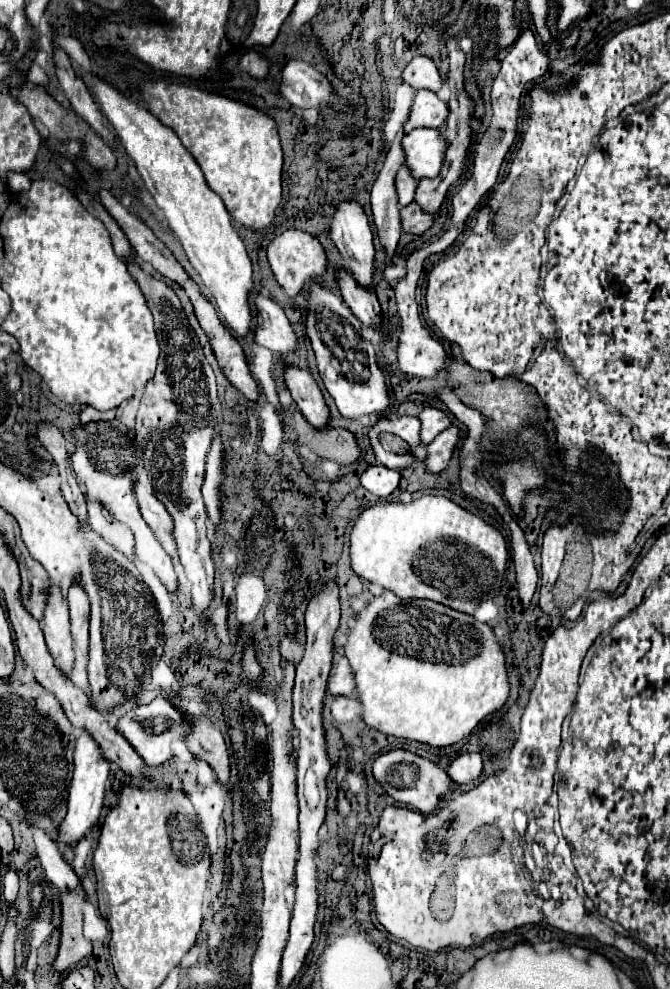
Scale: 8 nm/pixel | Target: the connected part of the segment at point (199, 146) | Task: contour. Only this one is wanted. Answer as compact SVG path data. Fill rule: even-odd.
M147 81L143 87L143 101L163 125L171 127L177 133L183 147L195 157L197 165L201 167L207 185L223 199L235 223L251 229L265 229L273 223L275 209L281 205L283 151L277 135L277 125L269 115L249 105L231 101L223 95L213 95L193 85L177 85L171 81Z

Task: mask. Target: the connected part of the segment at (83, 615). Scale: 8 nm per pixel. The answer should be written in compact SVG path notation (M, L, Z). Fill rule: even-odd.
M73 583L69 587L67 601L69 601L71 633L75 641L77 661L83 661L87 657L87 647L89 647L89 599L81 583Z

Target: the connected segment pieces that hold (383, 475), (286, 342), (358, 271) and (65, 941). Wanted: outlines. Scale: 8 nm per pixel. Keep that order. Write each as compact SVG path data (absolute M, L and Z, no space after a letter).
M371 465L367 467L361 477L359 483L363 489L367 489L369 493L373 493L375 497L389 497L391 491L395 491L399 487L399 471L391 471L383 465Z
M263 295L255 297L255 307L257 307L255 315L257 325L253 329L253 341L261 347L271 349L273 353L295 351L297 335L291 323L287 321L283 309Z
M355 199L339 201L335 205L335 213L329 223L329 237L333 239L335 247L343 255L345 265L349 271L359 279L363 287L373 287L373 257L375 257L375 247L373 247L373 233L367 221L367 215L363 213L363 207Z
M63 893L63 921L61 921L61 947L59 955L53 963L57 971L69 971L79 967L83 961L91 957L91 941L83 937L83 907L85 899L77 893Z

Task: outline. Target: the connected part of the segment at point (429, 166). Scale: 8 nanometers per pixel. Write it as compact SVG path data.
M415 129L403 137L405 167L413 179L437 177L443 165L447 141L437 129Z

